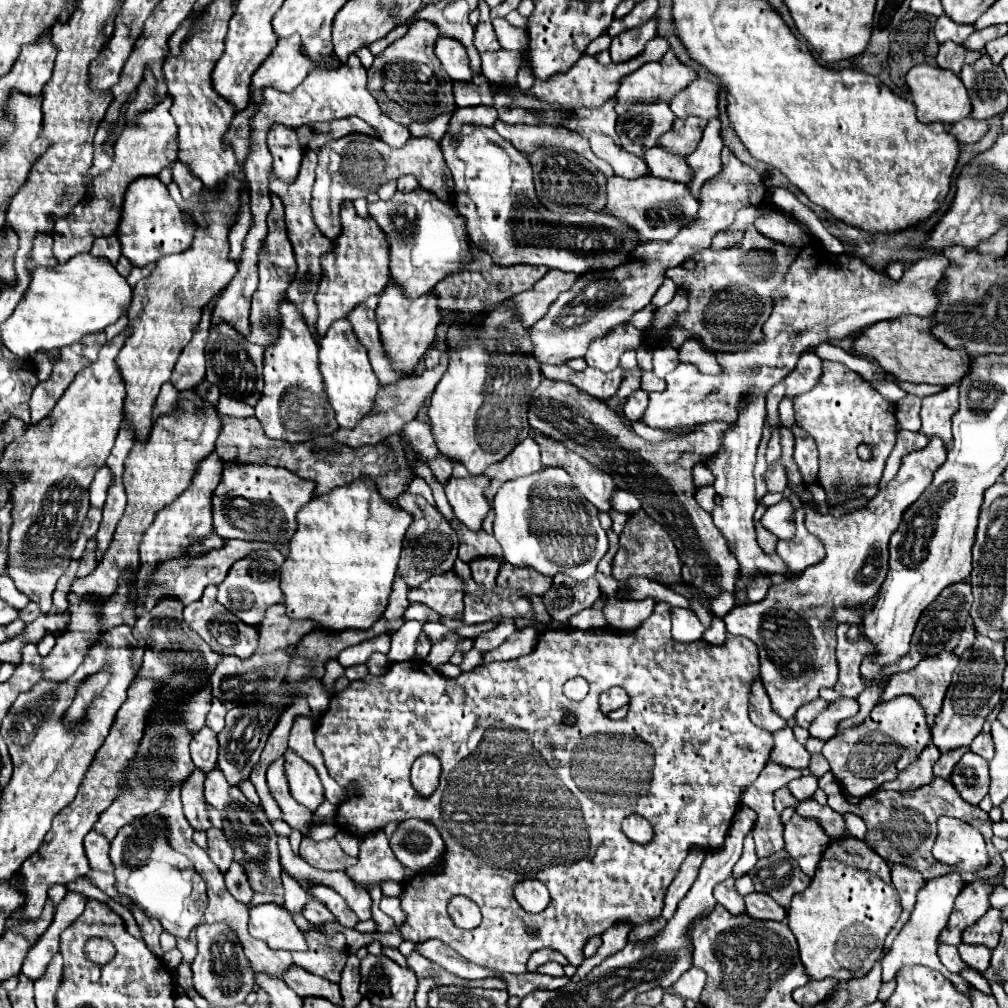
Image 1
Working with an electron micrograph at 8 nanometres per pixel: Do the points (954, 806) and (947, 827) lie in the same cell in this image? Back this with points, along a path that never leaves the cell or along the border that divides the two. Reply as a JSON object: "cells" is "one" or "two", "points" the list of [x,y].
{"cells":"two","points":[[932,850],[937,836],[937,819],[941,815],[959,818],[976,828]]}

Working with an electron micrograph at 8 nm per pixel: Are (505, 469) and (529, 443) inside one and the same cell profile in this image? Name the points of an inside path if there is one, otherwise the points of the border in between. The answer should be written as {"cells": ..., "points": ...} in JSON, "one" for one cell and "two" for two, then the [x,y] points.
{"cells":"one","points":[[506,466]]}

